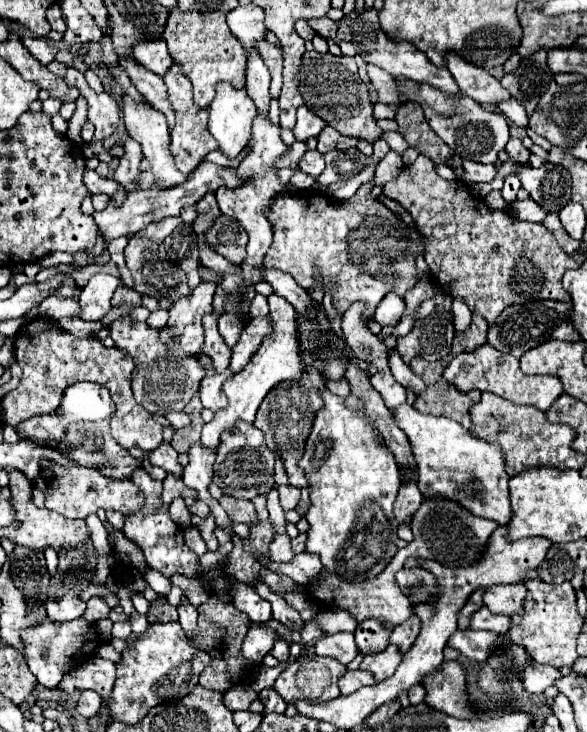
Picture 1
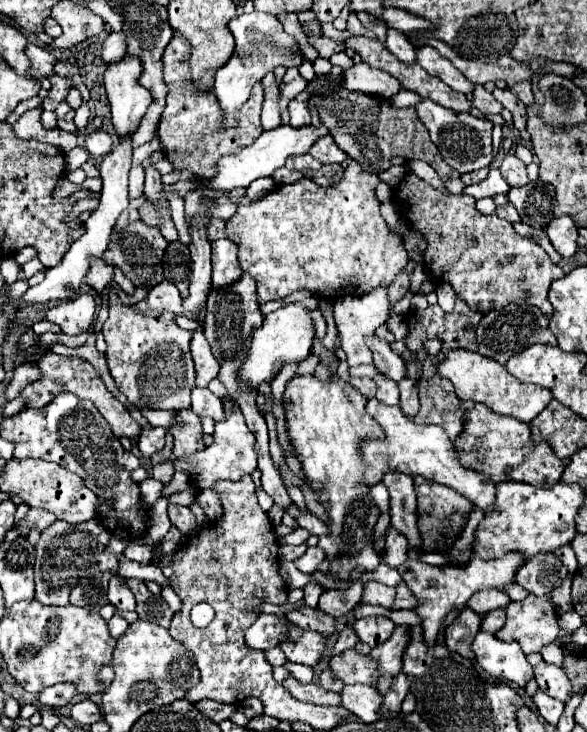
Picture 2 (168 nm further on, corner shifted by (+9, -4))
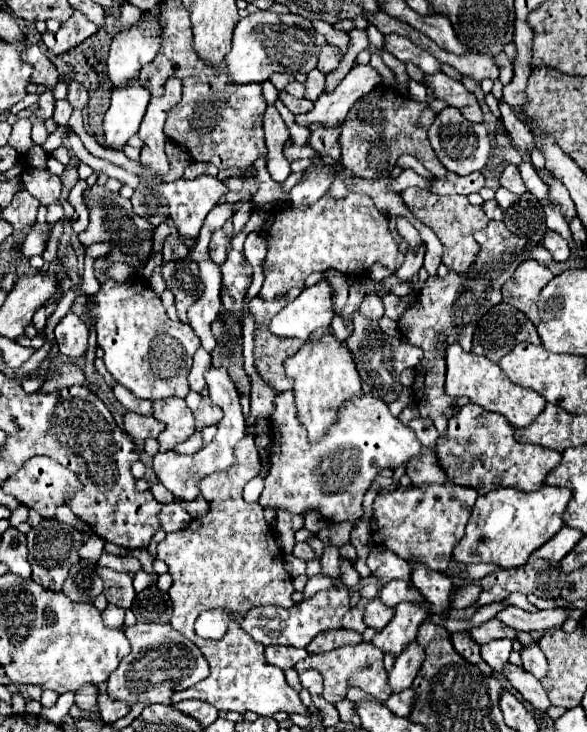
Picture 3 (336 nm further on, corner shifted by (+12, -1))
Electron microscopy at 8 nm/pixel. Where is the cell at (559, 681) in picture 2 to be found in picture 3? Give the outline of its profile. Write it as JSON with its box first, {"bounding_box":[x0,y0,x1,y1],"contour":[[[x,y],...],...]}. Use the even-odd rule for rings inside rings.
{"bounding_box":[520,643,548,679],"contour":[[[534,643],[534,645],[528,645],[520,651],[522,655],[522,663],[524,663],[524,669],[528,673],[532,673],[536,679],[544,679],[548,675],[548,663],[546,663],[546,657],[544,653],[540,651],[540,647]]]}

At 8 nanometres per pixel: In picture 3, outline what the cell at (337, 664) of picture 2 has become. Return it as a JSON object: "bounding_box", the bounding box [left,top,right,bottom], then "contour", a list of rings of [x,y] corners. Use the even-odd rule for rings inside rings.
{"bounding_box":[296,643,390,703],"contour":[[[358,643],[358,645],[342,645],[338,649],[310,655],[308,659],[296,663],[296,671],[304,671],[310,667],[316,667],[324,677],[324,699],[328,703],[336,703],[344,699],[346,687],[360,687],[368,695],[376,697],[378,701],[386,701],[390,697],[390,687],[386,683],[386,671],[384,671],[384,653],[376,649],[372,643]]]}

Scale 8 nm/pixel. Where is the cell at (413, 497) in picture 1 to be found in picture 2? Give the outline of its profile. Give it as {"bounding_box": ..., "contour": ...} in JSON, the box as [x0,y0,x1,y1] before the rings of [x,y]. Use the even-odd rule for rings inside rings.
{"bounding_box":[383,528,407,568],"contour":[[[393,528],[387,534],[387,542],[385,542],[385,552],[383,552],[383,564],[387,564],[389,568],[399,568],[405,560],[407,560],[407,540],[403,540],[403,536],[399,536],[399,532],[395,532]]]}

